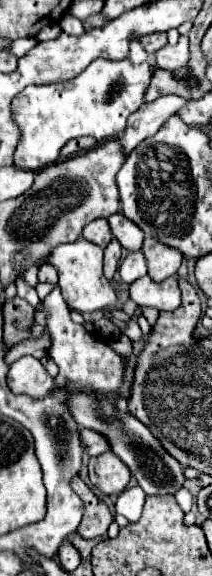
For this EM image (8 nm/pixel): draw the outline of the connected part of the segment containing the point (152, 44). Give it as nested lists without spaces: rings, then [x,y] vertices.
[[[149,33],[149,35],[143,35],[139,41],[147,53],[157,53],[161,47],[167,45],[167,35],[165,33]]]

